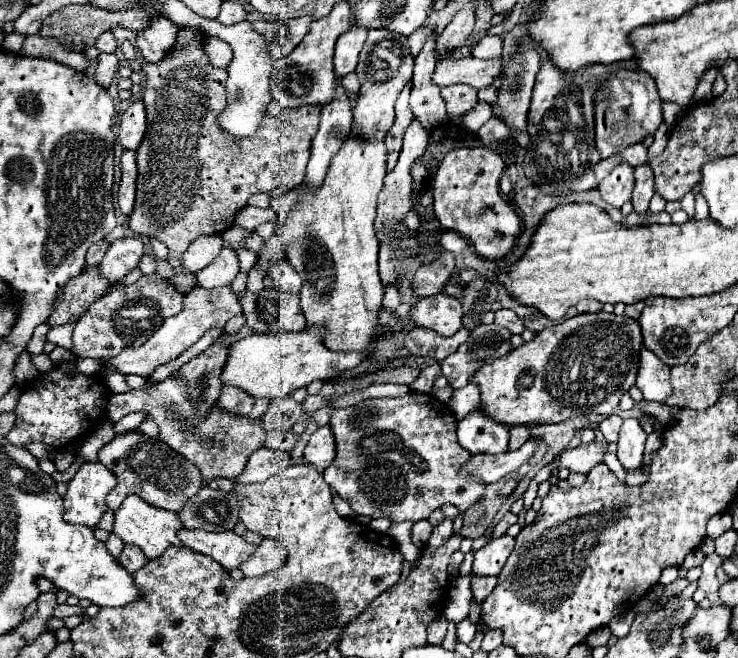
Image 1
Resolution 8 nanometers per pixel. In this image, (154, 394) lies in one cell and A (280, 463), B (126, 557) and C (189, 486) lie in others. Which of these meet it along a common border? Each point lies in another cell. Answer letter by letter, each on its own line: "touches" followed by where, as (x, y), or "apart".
A: touches (246, 461)
B: apart
C: touches (184, 457)

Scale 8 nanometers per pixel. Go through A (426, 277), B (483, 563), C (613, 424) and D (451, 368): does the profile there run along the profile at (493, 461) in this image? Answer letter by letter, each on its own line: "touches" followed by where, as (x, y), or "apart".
A: apart
B: apart
C: apart
D: apart

